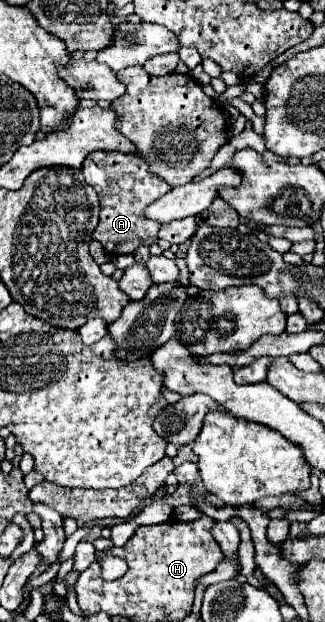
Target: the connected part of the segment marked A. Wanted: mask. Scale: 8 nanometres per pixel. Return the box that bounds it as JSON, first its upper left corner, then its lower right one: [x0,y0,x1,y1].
[84,153,172,255]

